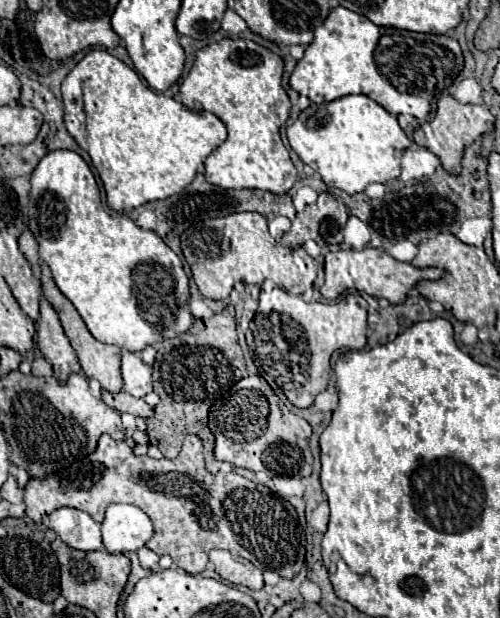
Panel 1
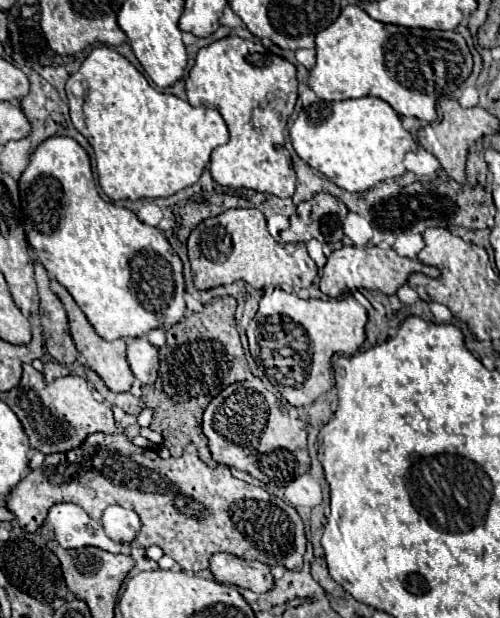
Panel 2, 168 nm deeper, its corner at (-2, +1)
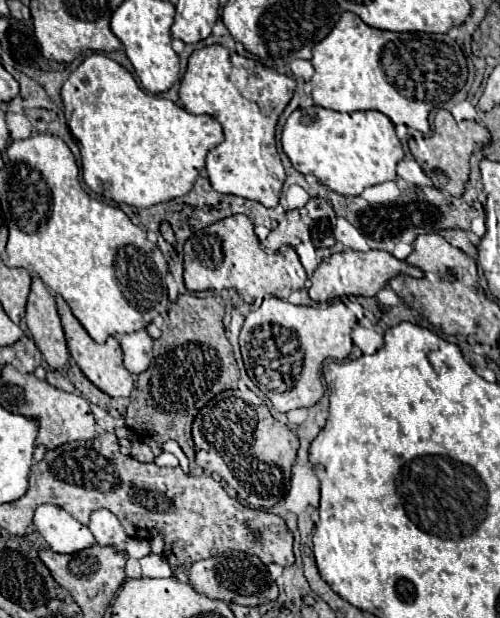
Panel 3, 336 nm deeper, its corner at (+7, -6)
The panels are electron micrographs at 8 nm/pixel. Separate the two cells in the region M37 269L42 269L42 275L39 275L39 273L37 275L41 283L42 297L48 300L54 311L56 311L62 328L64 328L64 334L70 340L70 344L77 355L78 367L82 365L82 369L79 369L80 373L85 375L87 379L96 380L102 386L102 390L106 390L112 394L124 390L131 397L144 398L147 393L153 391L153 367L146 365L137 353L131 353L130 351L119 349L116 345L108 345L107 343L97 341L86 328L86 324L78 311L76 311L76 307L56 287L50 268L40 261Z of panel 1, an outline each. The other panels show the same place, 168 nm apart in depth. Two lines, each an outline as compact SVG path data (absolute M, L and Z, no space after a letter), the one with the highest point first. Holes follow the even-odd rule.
M40 261L37 269L42 269L42 275L39 275L39 273L37 275L41 283L42 297L48 300L54 311L56 311L61 321L62 328L64 328L64 334L70 340L70 344L77 355L78 367L82 365L82 369L79 369L80 373L85 375L87 379L96 380L100 383L100 386L102 386L102 390L106 390L109 393L114 394L123 390L121 349L116 347L116 345L108 345L107 343L97 341L86 328L86 324L82 317L80 317L78 311L76 311L76 307L74 307L71 301L56 287L50 268Z
M121 350L123 390L131 397L144 398L153 391L152 368L142 361L139 354Z

